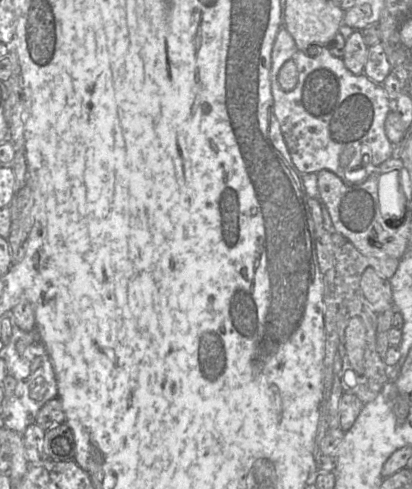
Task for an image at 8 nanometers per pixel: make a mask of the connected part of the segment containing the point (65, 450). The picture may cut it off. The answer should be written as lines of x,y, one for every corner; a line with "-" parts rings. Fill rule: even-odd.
67,423
52,426
45,432
45,452
49,461
73,461
76,455
75,438

